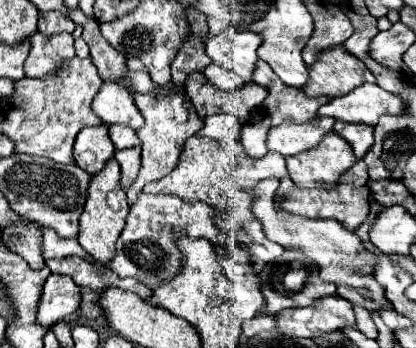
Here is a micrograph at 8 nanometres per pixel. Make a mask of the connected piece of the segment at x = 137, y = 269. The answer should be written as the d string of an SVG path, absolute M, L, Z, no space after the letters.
M140 193L136 203L130 207L130 215L122 229L122 235L116 241L116 255L108 263L108 267L118 277L136 277L146 283L150 289L158 287L160 281L172 279L180 269L180 255L176 247L178 235L186 233L190 237L204 237L214 245L230 245L234 243L228 233L216 227L214 211L206 203L188 203L176 197L164 195L146 195Z

